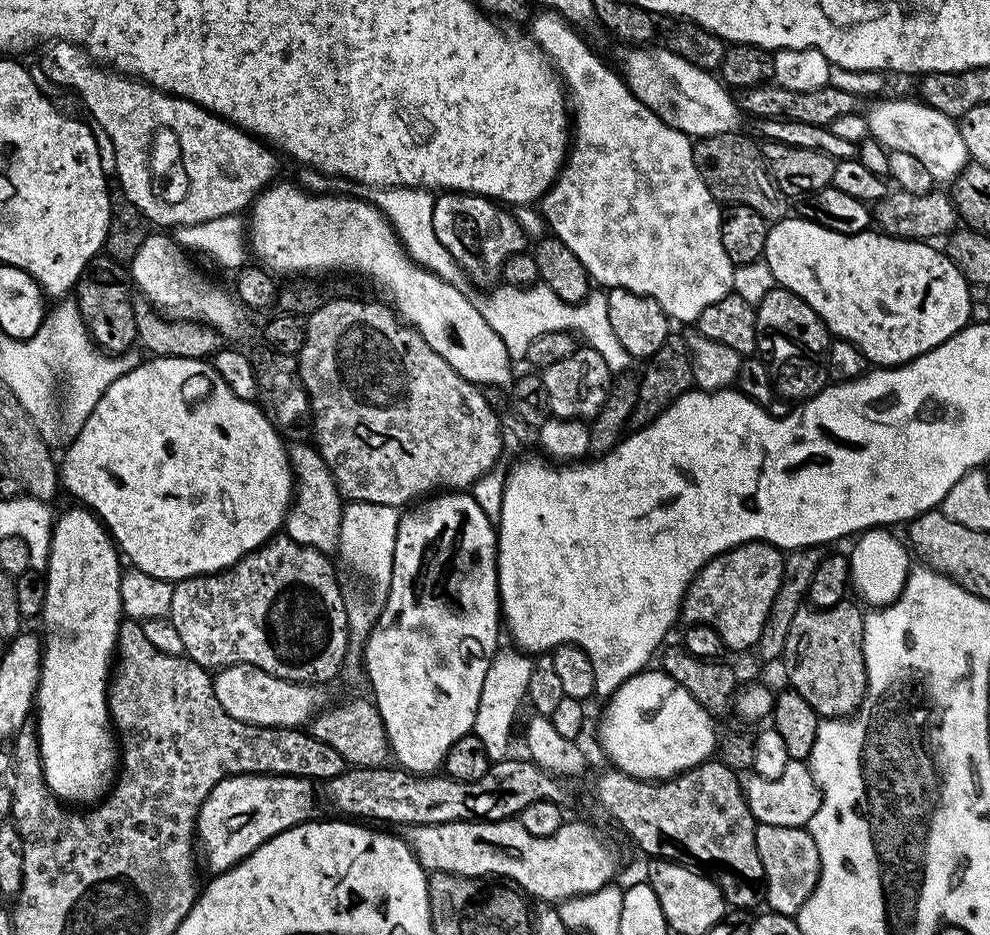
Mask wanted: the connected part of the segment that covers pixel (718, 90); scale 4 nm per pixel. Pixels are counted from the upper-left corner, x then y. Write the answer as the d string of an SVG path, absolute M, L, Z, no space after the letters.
M667 46L621 47L618 71L628 89L662 122L687 134L689 138L735 132L741 127L742 109L733 93L713 73L686 62Z

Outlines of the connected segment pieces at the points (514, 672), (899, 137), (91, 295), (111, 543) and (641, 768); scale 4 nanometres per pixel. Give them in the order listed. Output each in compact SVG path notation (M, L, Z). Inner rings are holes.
M512 646L497 649L490 667L486 670L482 692L479 694L478 711L475 715L472 734L482 741L491 763L502 761L509 757L510 736L516 714L527 697L530 682L530 670L535 661L521 649Z
M919 99L880 100L868 112L865 111L864 117L871 139L878 141L889 151L918 158L918 162L929 171L935 183L953 183L969 163L970 154L966 150L966 142L955 117L943 114Z
M95 256L84 268L74 289L74 299L80 307L84 325L93 344L109 354L124 354L131 344L137 343L136 323L132 309L133 289L130 287L130 272L121 261L113 256Z
M83 506L72 507L76 508L55 517L48 566L43 573L46 598L42 620L45 624L40 680L34 701L34 731L40 746L42 775L53 796L61 802L88 806L99 801L103 797L100 795L111 789L118 768L118 744L112 741L114 725L110 719L110 669L114 664L116 639L122 623L122 556L116 541L95 512Z
M645 670L639 672L637 676L632 676L626 682L622 682L622 686L613 696L607 697L604 708L604 717L600 720L600 748L608 755L608 760L613 769L617 772L625 772L630 774L636 780L668 780L672 776L678 776L687 768L696 768L699 764L705 763L713 755L712 752L716 748L716 724L717 721L709 712L698 702L694 702L694 698L682 686L678 686L671 680L669 676L662 670Z

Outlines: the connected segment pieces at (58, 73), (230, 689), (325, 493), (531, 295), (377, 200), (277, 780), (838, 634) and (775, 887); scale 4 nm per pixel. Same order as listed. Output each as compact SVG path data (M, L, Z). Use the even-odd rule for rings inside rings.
M53 40L43 45L39 63L48 72L48 80L51 83L61 84L64 88L73 88L78 99L84 103L86 111L92 115L91 123L97 128L106 130L110 142L114 146L114 158L116 159L115 179L122 186L126 198L138 206L138 210L153 225L168 224L197 224L198 222L210 222L210 218L222 218L223 216L234 216L244 211L251 205L252 201L269 187L277 179L276 176L276 156L267 143L253 138L243 128L237 128L234 124L229 124L226 120L221 120L219 116L214 116L204 108L199 108L194 102L183 100L180 96L169 96L167 92L161 92L159 88L145 84L139 78L125 76L119 72L111 71L97 63L91 56L80 47L79 44L71 44L69 40ZM170 126L176 132L180 132L180 140L186 146L186 154L194 158L200 156L200 160L208 160L208 168L216 170L210 172L210 178L196 180L196 186L192 186L192 192L188 198L180 200L180 204L160 204L160 200L154 198L150 190L150 180L148 180L148 166L146 166L146 144L156 128Z
M229 664L219 669L215 676L211 685L222 710L226 710L230 718L238 718L238 722L259 728L300 728L307 725L325 703L317 685L283 680L249 664Z
M311 443L291 445L288 448L288 461L292 463L294 499L288 506L283 531L302 546L316 548L327 554L335 553L338 548L340 522L346 507L335 478L330 474L324 459L320 457L319 450Z
M539 282L525 288L496 286L487 293L488 301L481 303L479 309L482 318L490 322L490 330L494 330L494 334L506 342L506 350L513 358L523 357L539 335L548 331L562 331L575 334L587 347L594 349L612 373L627 373L624 371L634 364L633 357L629 356L622 342L614 338L614 330L610 330L606 314L607 295L603 291L596 291L600 290L589 291L583 304L567 304L558 298L558 294L554 294L554 290Z
M374 188L367 189L366 199L368 203L374 204L380 213L392 223L397 237L404 245L409 256L417 264L425 267L430 272L443 278L448 284L459 285L462 280L460 265L456 264L454 258L447 252L447 248L438 242L438 234L434 234L432 225L432 201L434 199L431 191L423 188Z
M240 773L216 783L196 816L198 848L206 855L209 873L220 875L239 864L270 837L311 819L313 781L303 776Z
M846 598L838 606L829 608L813 608L801 606L798 614L794 614L794 622L790 622L790 634L786 634L786 646L782 657L784 672L788 675L791 691L802 694L806 702L821 718L848 718L857 712L864 696L868 693L868 671L864 661L864 618L859 603L851 604Z
M762 824L756 830L756 845L758 858L762 858L767 907L779 915L795 917L820 880L820 859L814 838L807 827Z

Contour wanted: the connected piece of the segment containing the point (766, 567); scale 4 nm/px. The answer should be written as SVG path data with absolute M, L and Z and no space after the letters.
M751 540L748 544L740 544L729 552L716 556L692 579L684 594L682 616L688 624L710 624L722 638L725 649L755 649L758 638L762 634L762 626L766 622L766 614L770 614L770 602L774 602L774 594L778 594L778 586L782 586L785 553L772 544L761 540Z

